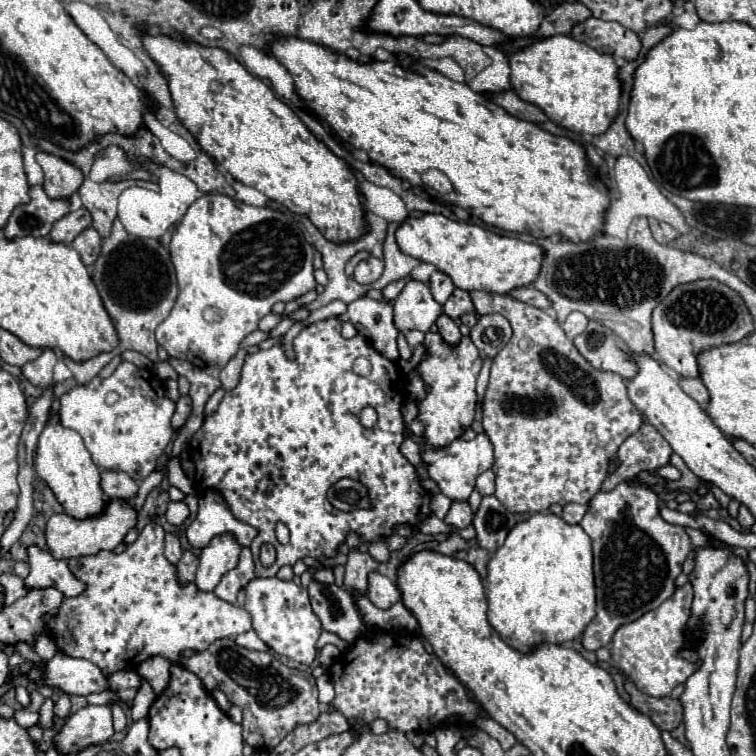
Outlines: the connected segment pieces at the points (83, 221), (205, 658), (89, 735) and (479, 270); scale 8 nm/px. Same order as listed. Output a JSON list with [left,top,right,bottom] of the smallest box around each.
[[50,208,92,244],[180,638,320,752],[56,706,114,754],[396,214,542,294]]

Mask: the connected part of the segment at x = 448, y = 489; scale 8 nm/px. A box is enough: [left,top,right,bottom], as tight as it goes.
[420,434,494,502]

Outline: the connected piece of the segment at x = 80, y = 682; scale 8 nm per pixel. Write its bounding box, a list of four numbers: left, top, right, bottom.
[26,652,108,696]

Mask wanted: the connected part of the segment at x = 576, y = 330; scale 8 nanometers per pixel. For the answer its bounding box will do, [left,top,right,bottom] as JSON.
[562,312,588,340]

